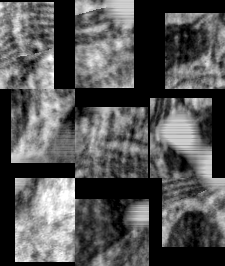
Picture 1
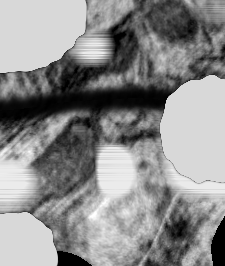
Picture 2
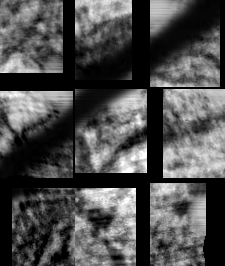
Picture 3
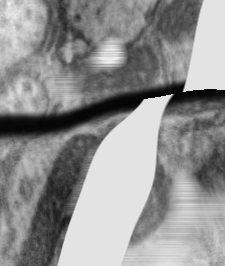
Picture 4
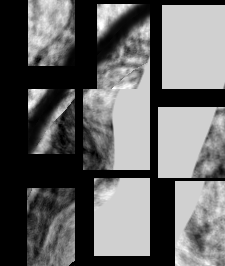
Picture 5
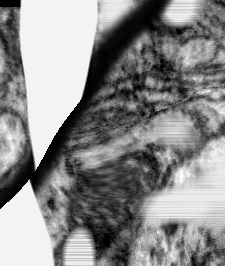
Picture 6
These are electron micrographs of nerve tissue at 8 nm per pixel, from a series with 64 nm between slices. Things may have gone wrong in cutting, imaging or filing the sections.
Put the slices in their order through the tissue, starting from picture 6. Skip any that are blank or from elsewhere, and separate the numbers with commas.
6, 3, 5, 2, 4, 1

